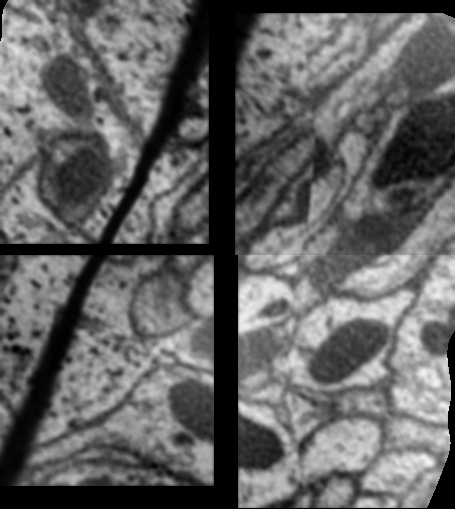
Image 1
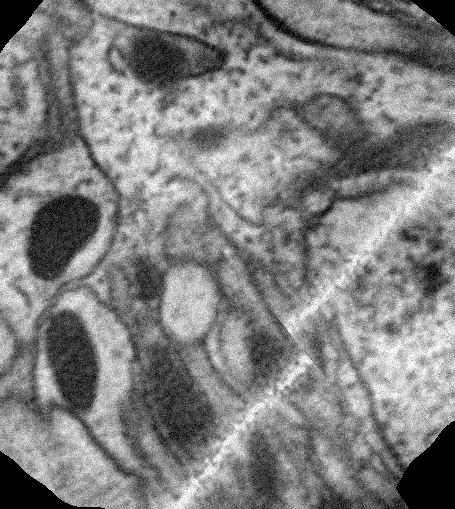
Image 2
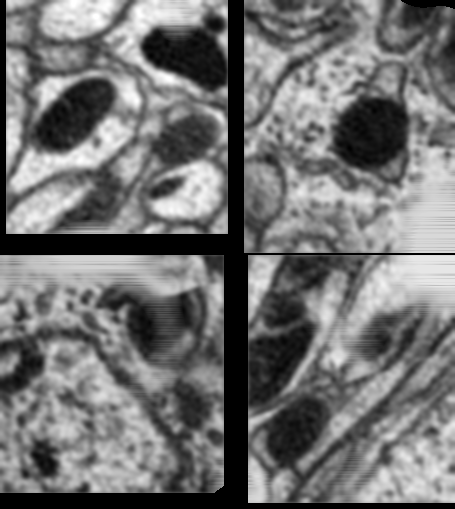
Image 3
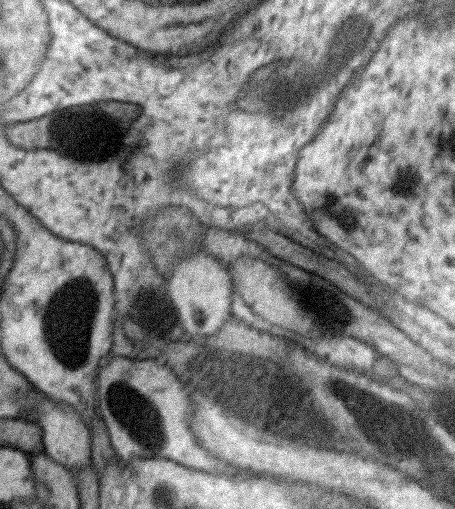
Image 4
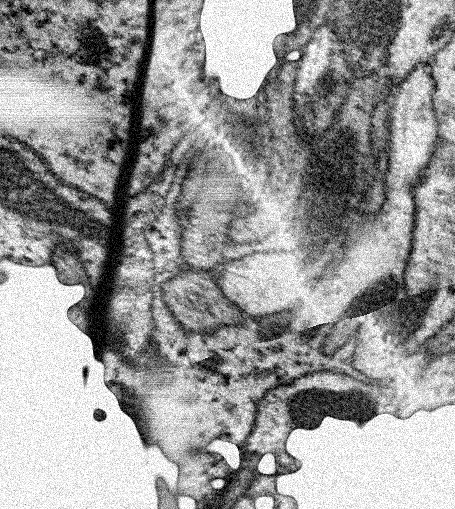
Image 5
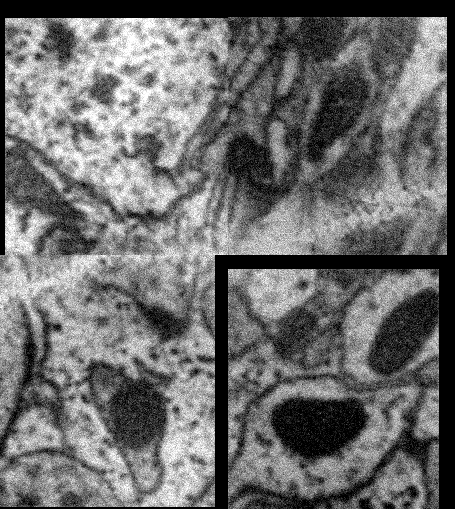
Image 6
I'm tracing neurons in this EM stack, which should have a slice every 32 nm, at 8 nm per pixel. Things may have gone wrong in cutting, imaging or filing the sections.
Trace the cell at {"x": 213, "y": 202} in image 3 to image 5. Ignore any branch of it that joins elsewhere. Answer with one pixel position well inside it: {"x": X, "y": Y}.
{"x": 269, "y": 283}

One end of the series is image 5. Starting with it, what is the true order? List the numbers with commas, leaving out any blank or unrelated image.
5, 2, 6, 4, 1, 3

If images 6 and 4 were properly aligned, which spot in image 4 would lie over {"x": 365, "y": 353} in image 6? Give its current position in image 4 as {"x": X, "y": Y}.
{"x": 126, "y": 379}

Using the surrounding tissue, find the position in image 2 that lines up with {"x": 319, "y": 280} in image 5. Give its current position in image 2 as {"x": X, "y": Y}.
{"x": 135, "y": 357}

